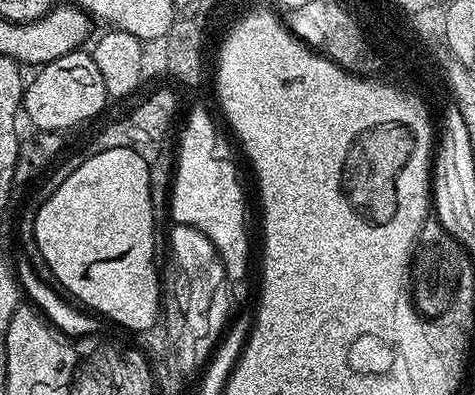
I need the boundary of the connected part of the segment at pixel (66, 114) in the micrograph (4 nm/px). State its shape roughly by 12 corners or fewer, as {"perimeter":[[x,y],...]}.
{"perimeter":[[88,51],[40,65],[24,115],[64,133],[104,110]]}

